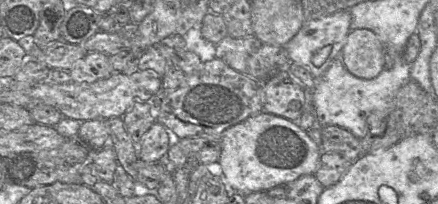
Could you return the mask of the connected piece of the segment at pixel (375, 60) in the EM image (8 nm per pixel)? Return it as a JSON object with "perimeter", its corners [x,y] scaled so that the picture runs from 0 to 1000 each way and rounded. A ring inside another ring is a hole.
{"perimeter":[[[842,142],[799,152],[779,255],[790,338],[824,387],[854,387],[879,328],[881,240],[863,176]]]}

